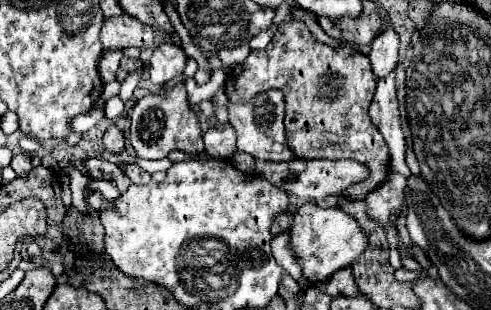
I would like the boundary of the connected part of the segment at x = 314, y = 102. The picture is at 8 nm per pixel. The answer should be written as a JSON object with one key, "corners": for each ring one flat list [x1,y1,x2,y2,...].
{"corners":[[285,20,265,50,251,50,245,62,227,70,225,92,233,104,247,102,271,88,281,90,285,96,285,134,297,158,351,158,369,166,371,178,346,188,341,194,344,199,364,198,387,178,389,150,369,116,375,74,365,52,349,44,333,48,315,40,301,20]]}

